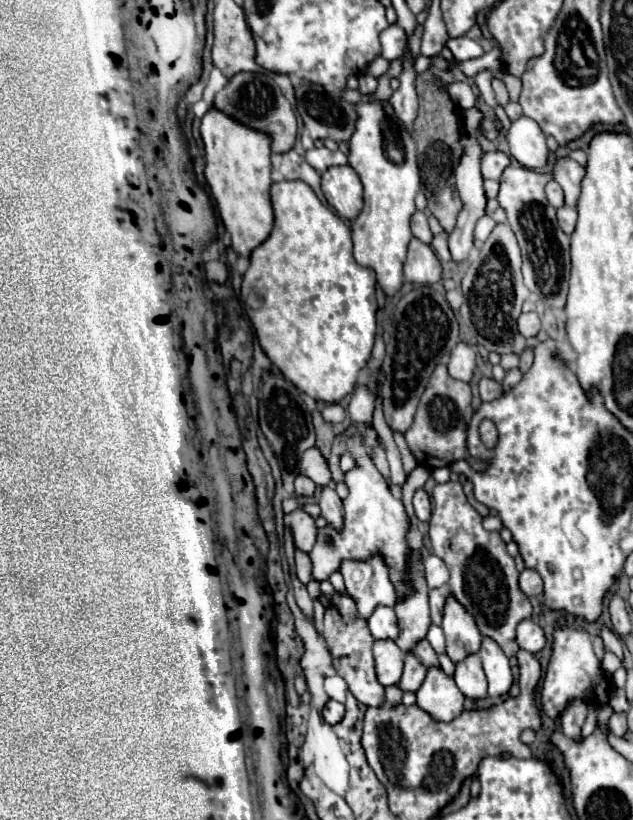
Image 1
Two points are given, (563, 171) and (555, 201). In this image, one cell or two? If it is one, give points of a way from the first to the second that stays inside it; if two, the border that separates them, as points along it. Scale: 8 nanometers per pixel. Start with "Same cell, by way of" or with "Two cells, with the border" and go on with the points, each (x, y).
Two cells, with the border (553, 180), (556, 181), (556, 183), (560, 185), (560, 187), (563, 189), (565, 195), (565, 204)

